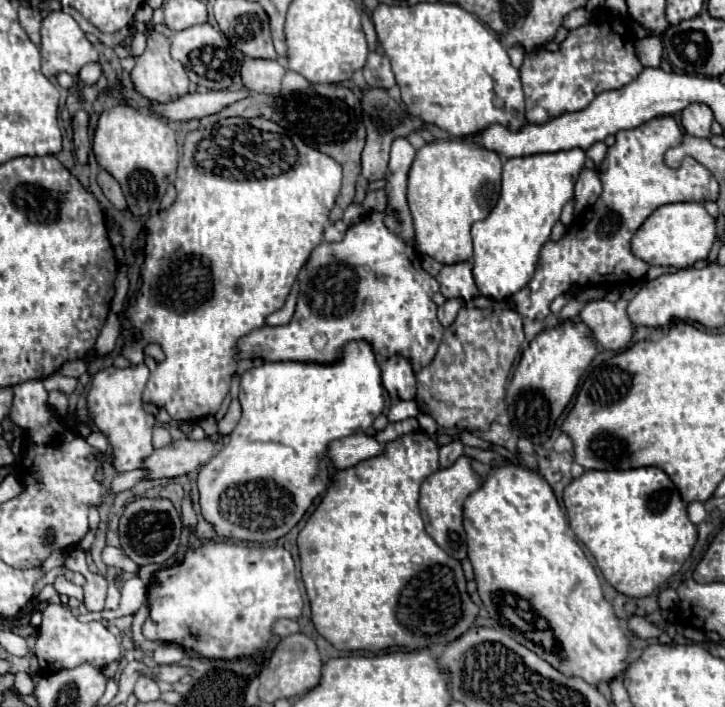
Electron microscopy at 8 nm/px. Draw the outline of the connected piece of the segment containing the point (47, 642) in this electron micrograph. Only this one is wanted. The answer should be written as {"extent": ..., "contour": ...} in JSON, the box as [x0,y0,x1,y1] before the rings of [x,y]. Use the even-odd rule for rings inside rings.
{"extent":[36,603,120,673],"contour":[[[50,603],[44,609],[42,625],[38,629],[38,639],[36,639],[36,659],[40,667],[48,667],[48,673],[54,673],[56,669],[74,669],[76,665],[82,665],[84,661],[96,665],[96,667],[106,667],[110,661],[120,659],[120,643],[118,639],[100,623],[100,621],[90,621],[90,623],[80,623],[68,607],[62,603]]]}

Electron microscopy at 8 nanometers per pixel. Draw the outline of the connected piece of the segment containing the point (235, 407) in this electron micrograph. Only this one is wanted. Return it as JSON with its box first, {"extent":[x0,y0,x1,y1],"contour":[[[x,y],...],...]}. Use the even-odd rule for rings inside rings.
{"extent":[218,399,240,435],"contour":[[[232,399],[232,407],[228,409],[228,413],[226,413],[226,415],[220,419],[220,423],[218,423],[220,433],[222,433],[222,435],[228,435],[228,433],[236,427],[238,419],[240,419],[240,403],[238,403],[238,399]]]}

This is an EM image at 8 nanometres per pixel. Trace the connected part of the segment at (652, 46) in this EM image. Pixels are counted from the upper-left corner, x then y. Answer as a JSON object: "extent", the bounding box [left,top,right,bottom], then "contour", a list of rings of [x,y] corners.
{"extent":[636,35,662,67],"contour":[[[648,35],[644,39],[636,41],[636,55],[638,61],[644,67],[660,67],[660,59],[662,59],[662,43],[656,35]]]}

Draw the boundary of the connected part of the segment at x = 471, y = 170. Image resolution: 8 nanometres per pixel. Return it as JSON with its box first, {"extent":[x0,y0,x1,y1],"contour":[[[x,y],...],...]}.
{"extent":[408,139,502,265],"contour":[[[436,139],[418,149],[408,175],[408,205],[418,251],[442,265],[468,261],[472,257],[470,227],[494,209],[500,195],[500,177],[502,161],[498,153],[466,141]]]}

